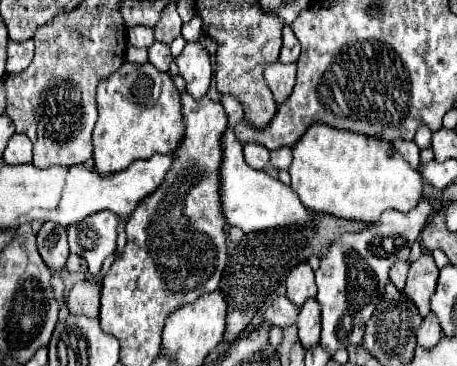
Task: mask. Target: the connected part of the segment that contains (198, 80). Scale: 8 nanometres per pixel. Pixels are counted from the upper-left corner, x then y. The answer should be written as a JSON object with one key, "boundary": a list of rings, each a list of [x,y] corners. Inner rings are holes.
{"boundary":[[[188,42],[182,50],[182,54],[176,58],[180,76],[186,80],[186,92],[200,100],[206,96],[212,80],[212,66],[208,52],[198,42]]]}

